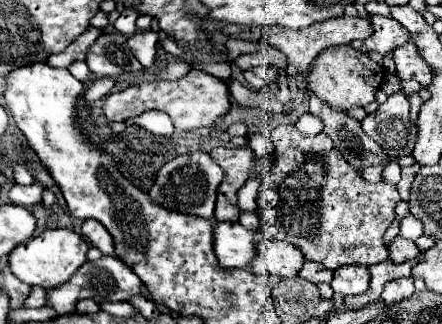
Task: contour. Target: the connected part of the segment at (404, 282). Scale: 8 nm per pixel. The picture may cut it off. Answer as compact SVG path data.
M407 277L407 279L399 279L399 281L391 281L385 285L383 289L383 295L381 295L381 301L391 305L391 303L397 303L397 301L403 301L407 297L411 297L415 293L415 287L413 287L413 277Z

